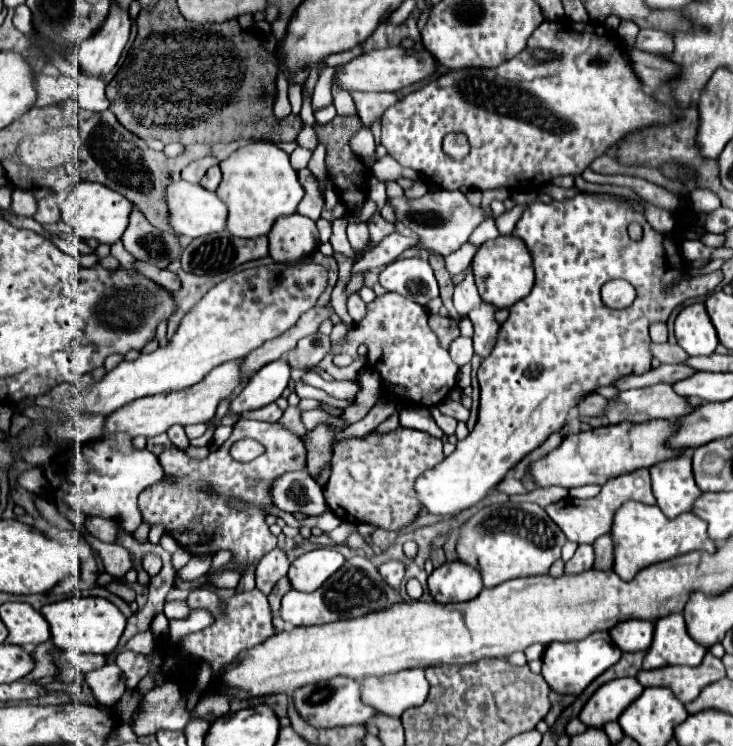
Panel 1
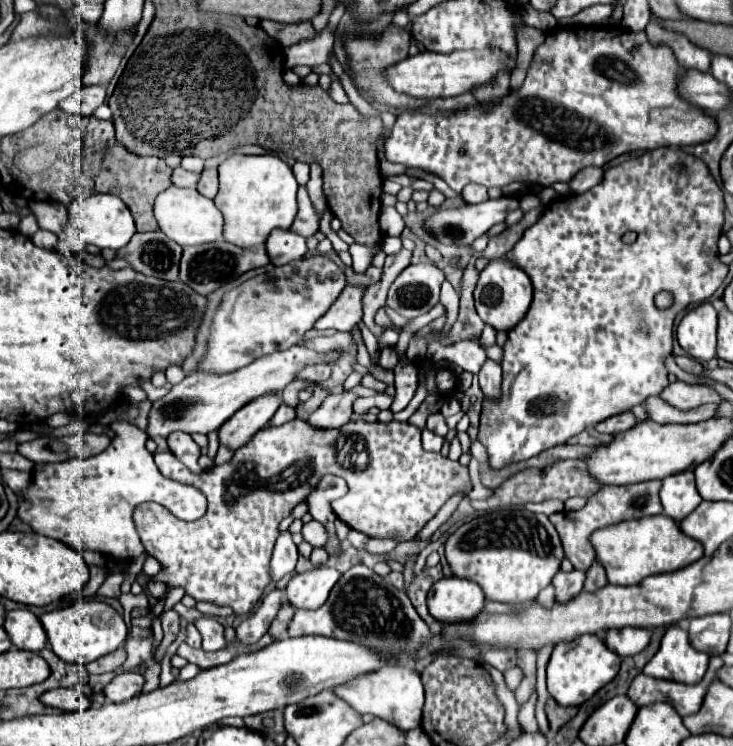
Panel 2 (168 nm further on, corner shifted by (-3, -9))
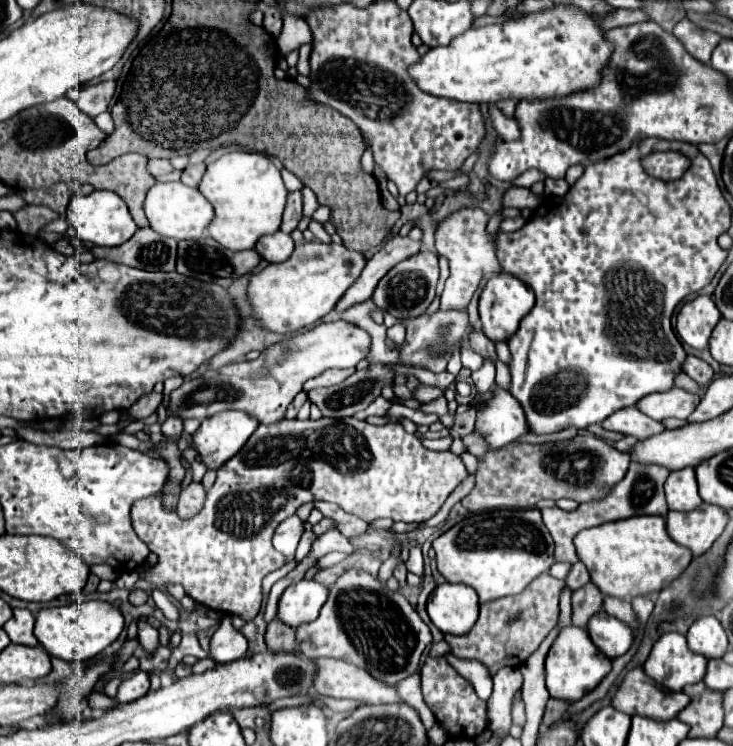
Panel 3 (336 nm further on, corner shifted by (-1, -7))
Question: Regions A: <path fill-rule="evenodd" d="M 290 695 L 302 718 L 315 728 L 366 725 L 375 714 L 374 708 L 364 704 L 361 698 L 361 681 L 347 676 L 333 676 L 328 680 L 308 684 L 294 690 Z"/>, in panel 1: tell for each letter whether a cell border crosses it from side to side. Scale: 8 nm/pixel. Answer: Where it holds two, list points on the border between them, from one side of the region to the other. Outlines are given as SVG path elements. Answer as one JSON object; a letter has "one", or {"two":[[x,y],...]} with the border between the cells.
{"A":"one"}

